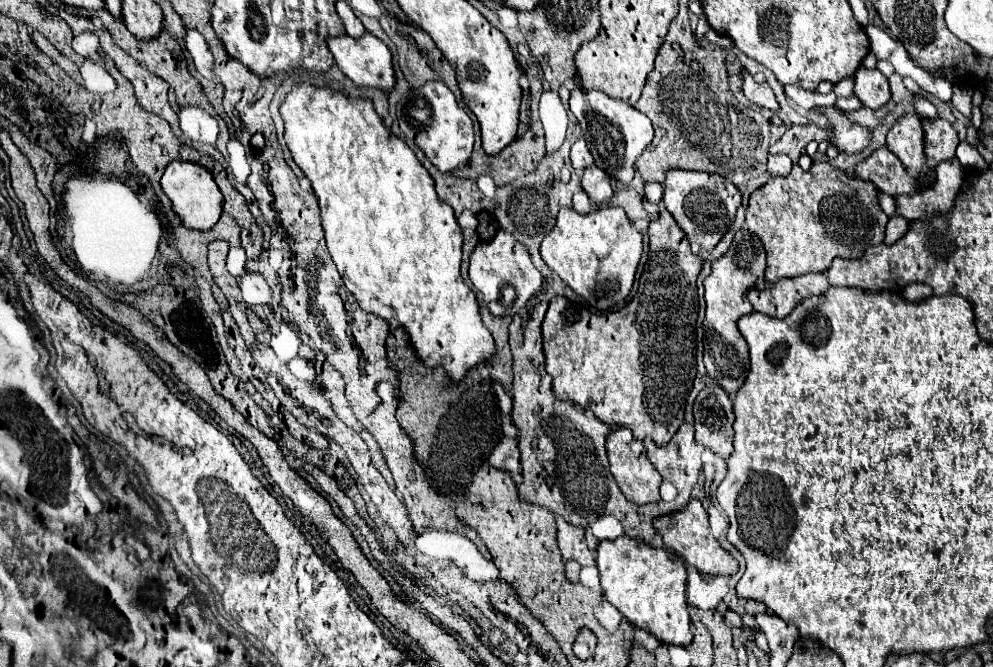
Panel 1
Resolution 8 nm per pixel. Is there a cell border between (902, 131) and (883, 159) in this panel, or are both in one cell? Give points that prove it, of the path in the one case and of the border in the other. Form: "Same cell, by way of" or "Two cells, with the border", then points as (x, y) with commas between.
Two cells, with the border (886, 145), (903, 162), (911, 176), (917, 177), (921, 174), (928, 174), (932, 177), (932, 184)

